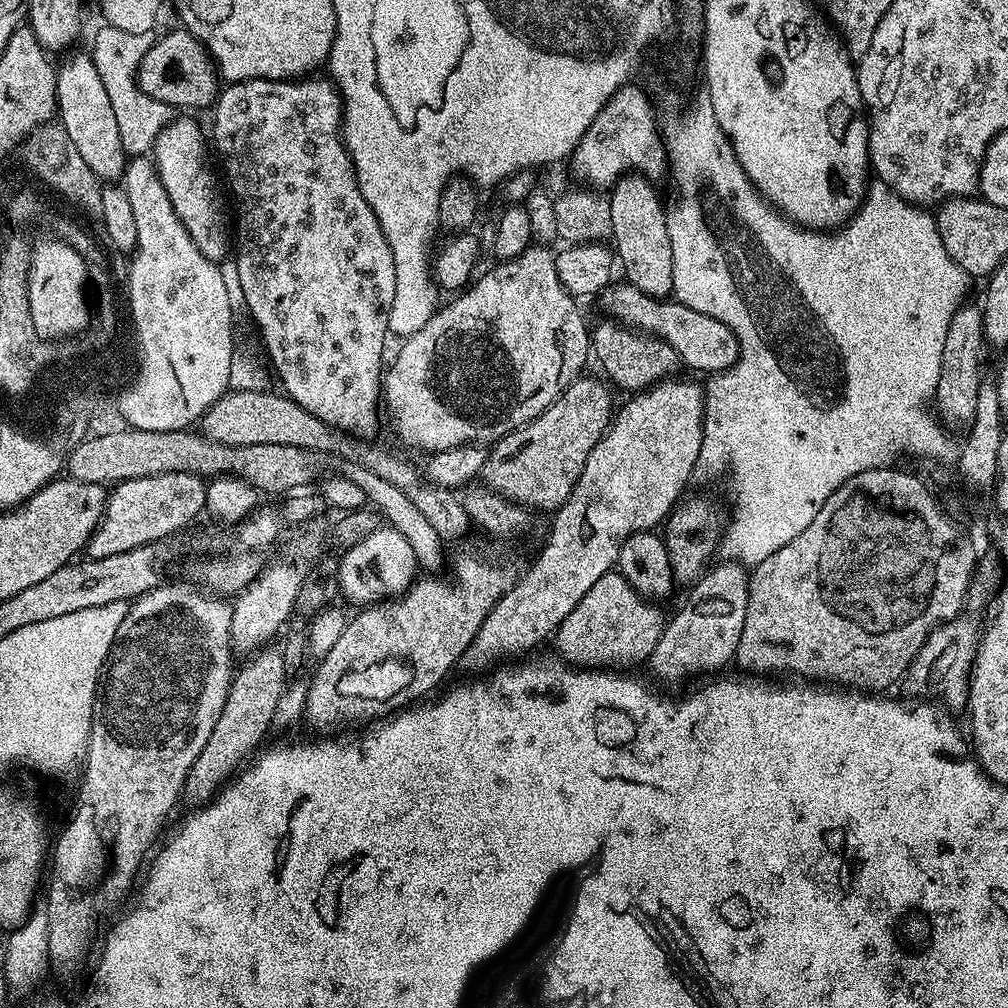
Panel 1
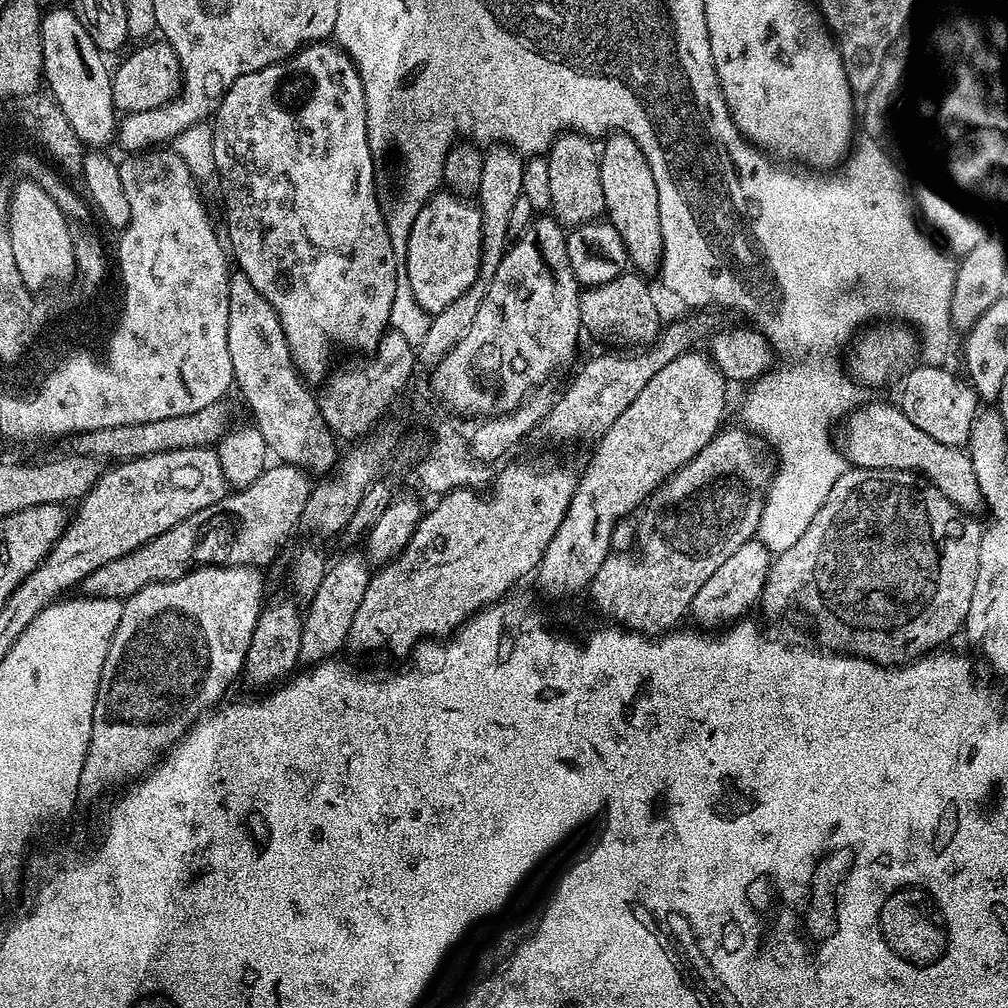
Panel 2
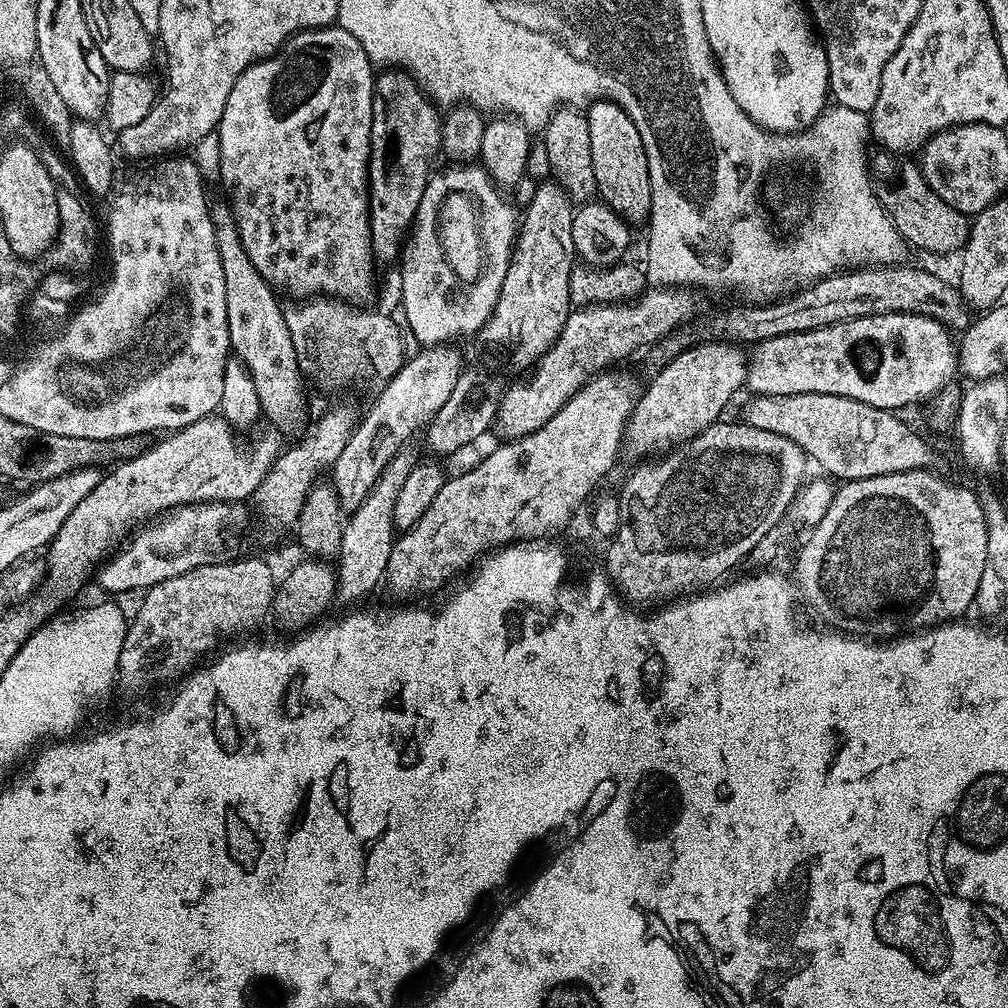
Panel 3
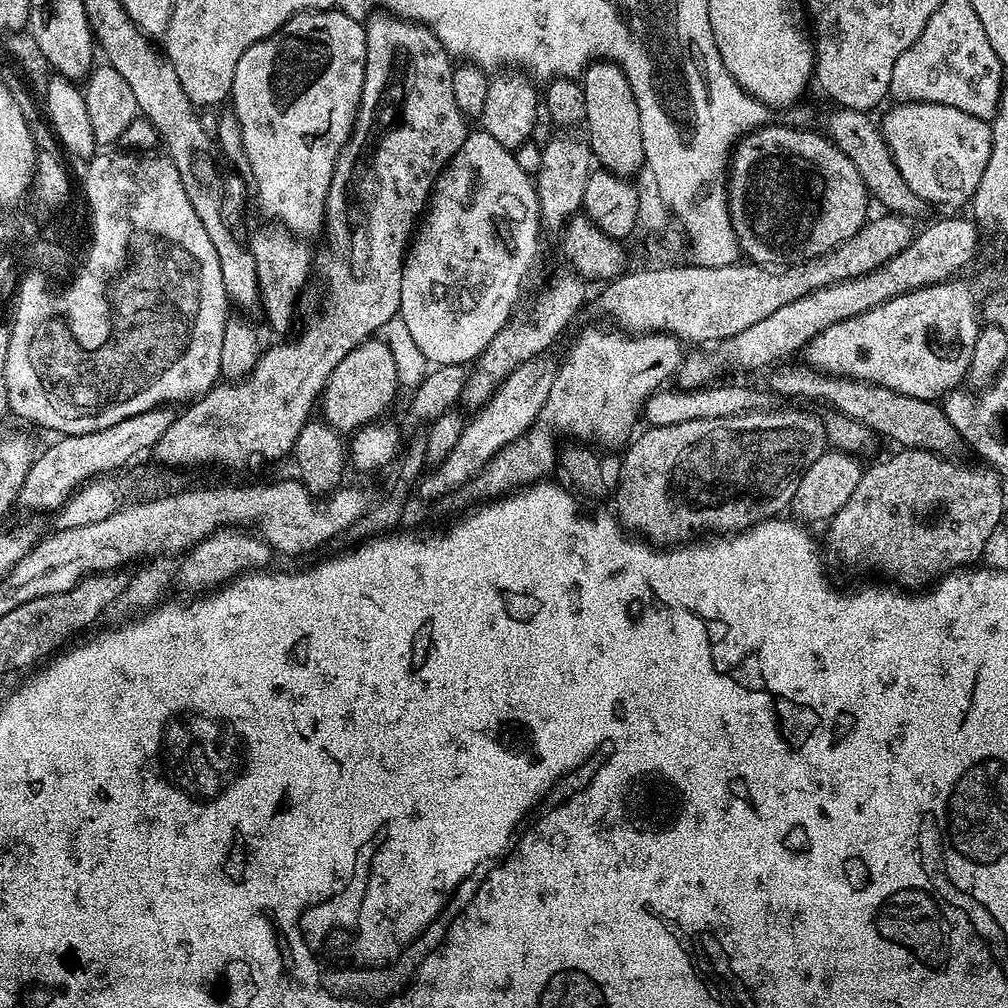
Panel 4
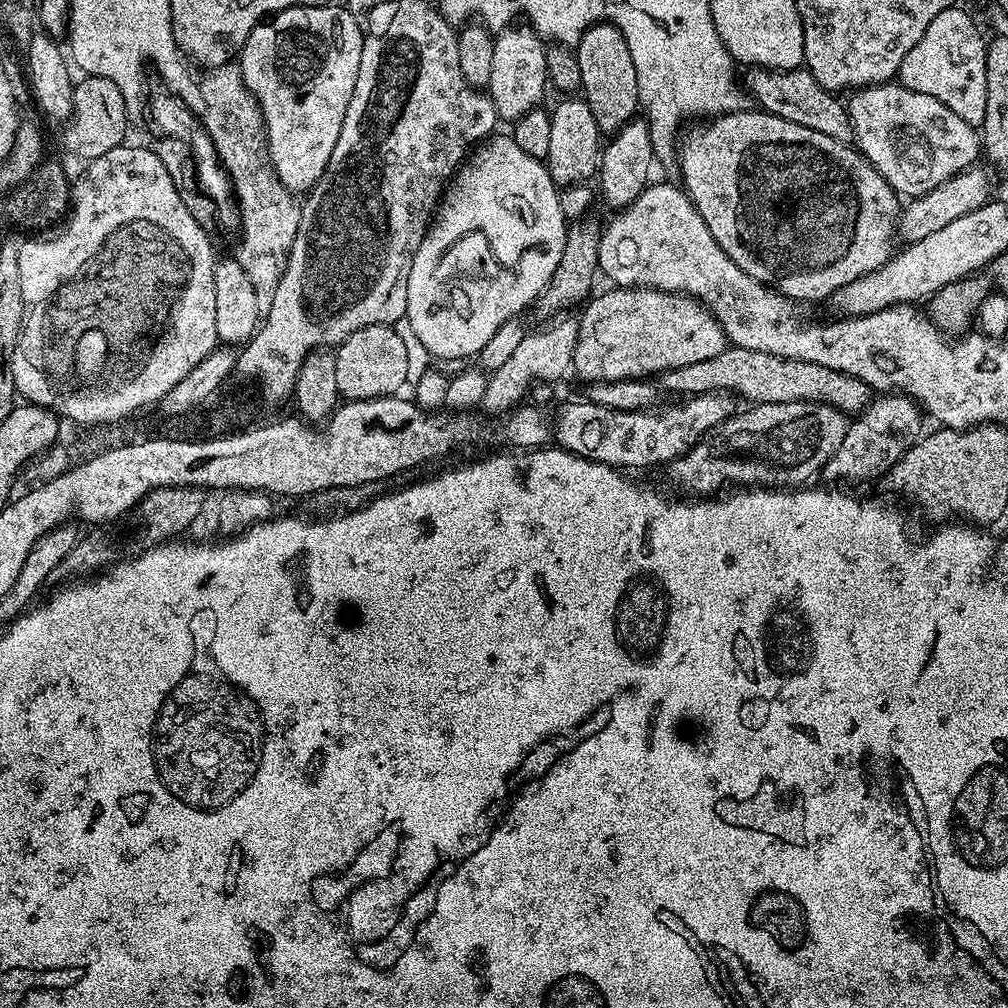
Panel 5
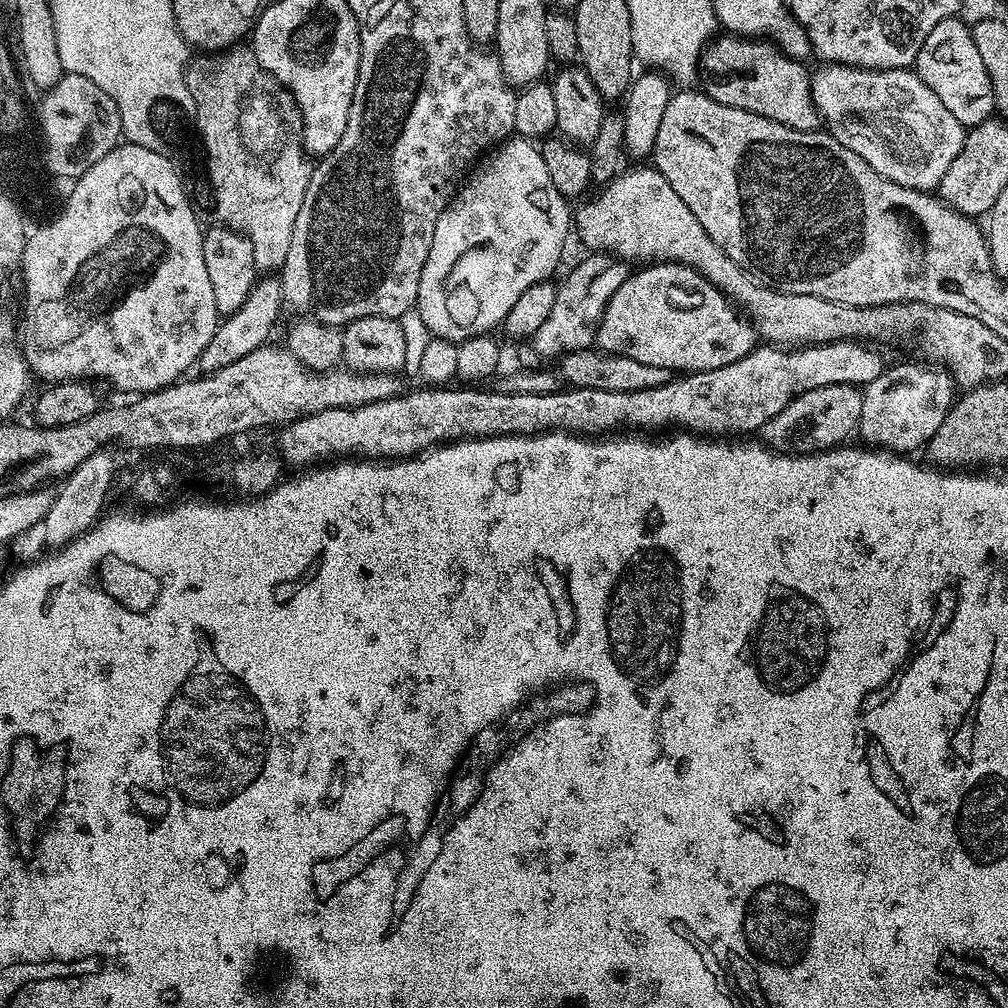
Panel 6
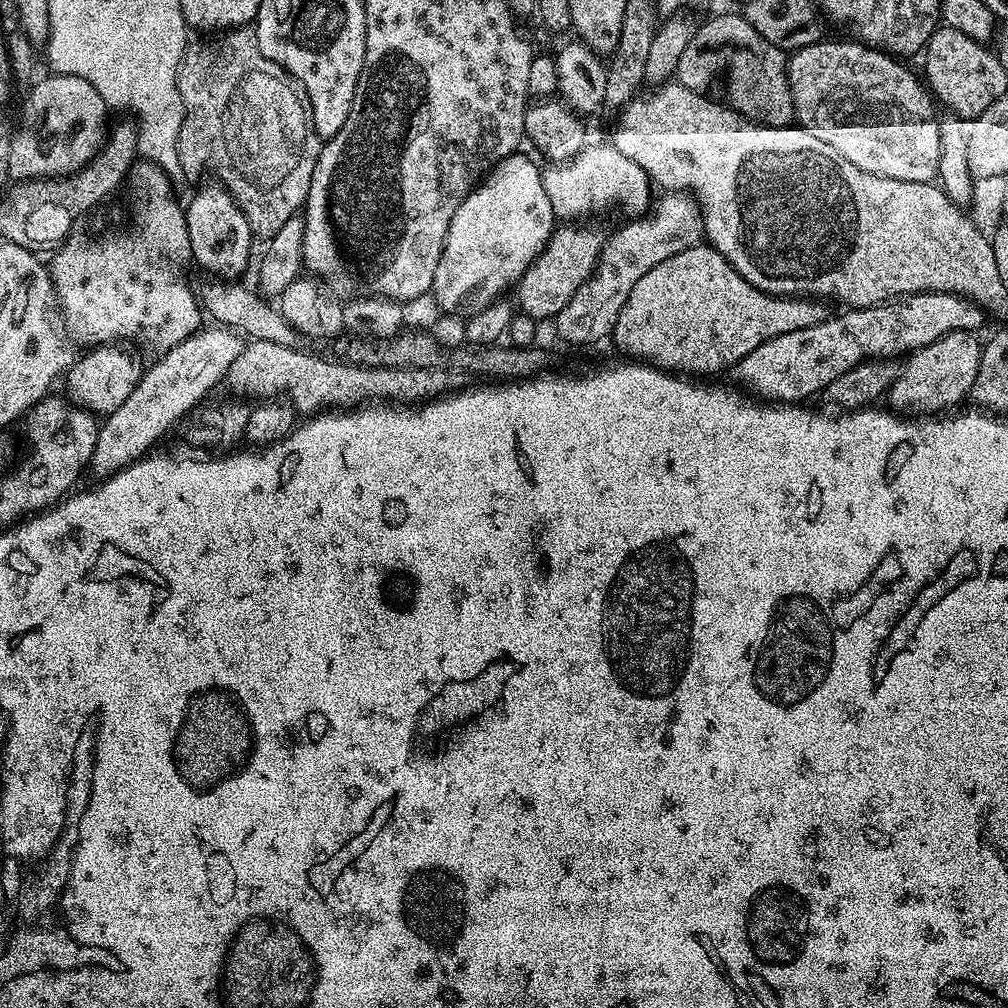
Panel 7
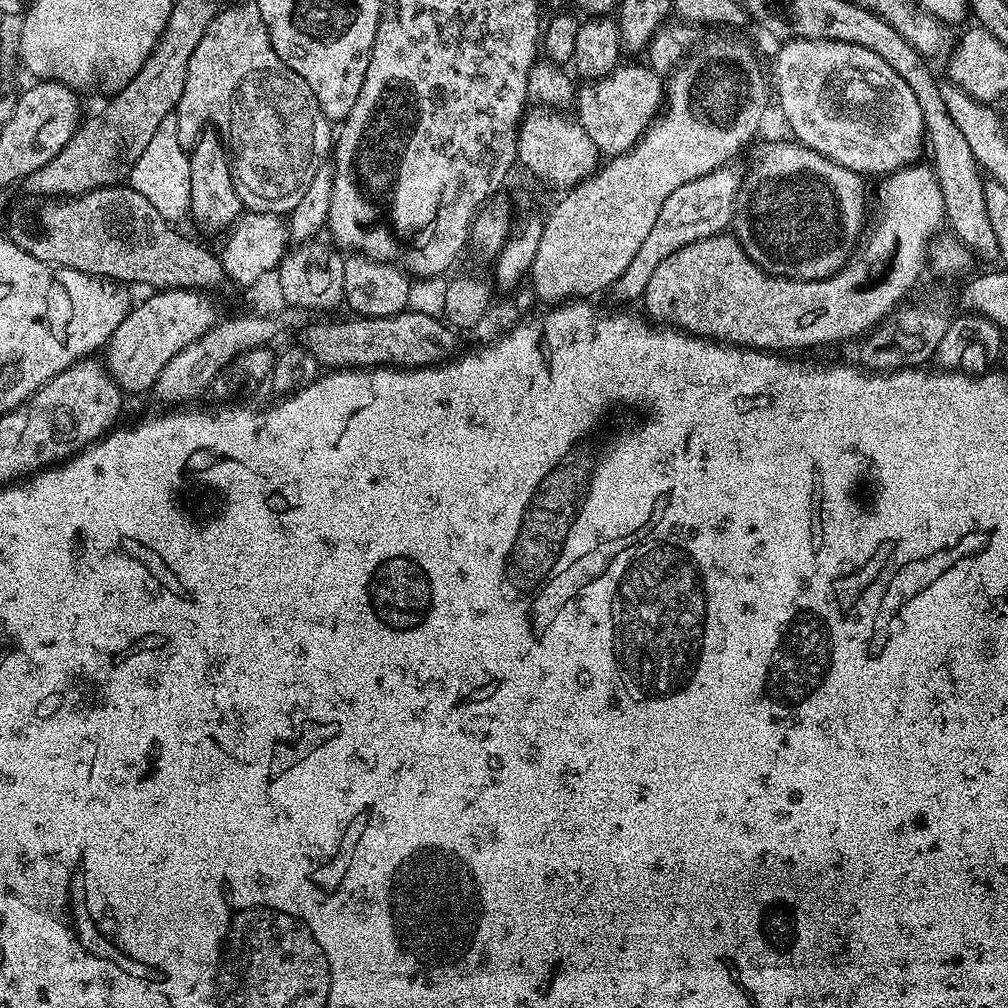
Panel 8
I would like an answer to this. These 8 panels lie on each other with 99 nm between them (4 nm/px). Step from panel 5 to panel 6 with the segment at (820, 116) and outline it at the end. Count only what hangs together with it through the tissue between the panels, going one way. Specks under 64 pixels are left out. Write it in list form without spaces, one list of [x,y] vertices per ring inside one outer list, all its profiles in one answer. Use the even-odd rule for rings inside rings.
[[[722,34],[709,41],[700,57],[703,91],[722,105],[734,106],[803,132],[817,131],[822,124],[813,104],[811,75],[801,61],[785,56],[771,41]]]

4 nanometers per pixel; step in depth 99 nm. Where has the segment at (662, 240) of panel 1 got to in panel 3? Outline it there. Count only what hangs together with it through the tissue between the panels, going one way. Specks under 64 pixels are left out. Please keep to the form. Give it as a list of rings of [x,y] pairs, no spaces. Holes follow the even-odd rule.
[[[601,98],[591,101],[586,115],[590,126],[590,158],[594,161],[594,182],[599,199],[609,204],[629,225],[643,225],[650,210],[652,187],[646,146],[642,146],[638,126],[634,126],[630,114],[626,114],[626,110],[613,100]]]

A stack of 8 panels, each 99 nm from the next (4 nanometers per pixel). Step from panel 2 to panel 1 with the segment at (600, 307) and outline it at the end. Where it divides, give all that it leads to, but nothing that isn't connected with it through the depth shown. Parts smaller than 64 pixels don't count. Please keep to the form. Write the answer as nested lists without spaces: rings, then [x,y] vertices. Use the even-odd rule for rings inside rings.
[[[611,318],[601,321],[601,324],[591,325],[590,352],[594,360],[600,363],[601,370],[605,372],[603,375],[617,389],[625,388],[628,394],[642,392],[661,380],[669,379],[675,373],[672,371],[681,367],[680,356],[674,354],[674,350],[670,350],[670,346],[666,346],[666,342],[656,336],[626,328]]]

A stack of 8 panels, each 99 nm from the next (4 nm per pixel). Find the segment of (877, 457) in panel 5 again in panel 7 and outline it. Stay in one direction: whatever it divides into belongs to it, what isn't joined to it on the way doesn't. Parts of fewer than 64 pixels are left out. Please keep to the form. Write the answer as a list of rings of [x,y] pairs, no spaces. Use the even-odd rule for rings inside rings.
[[[951,331],[930,346],[911,353],[903,363],[898,379],[888,391],[893,409],[922,416],[949,411],[971,393],[983,352],[981,339],[973,332]]]

